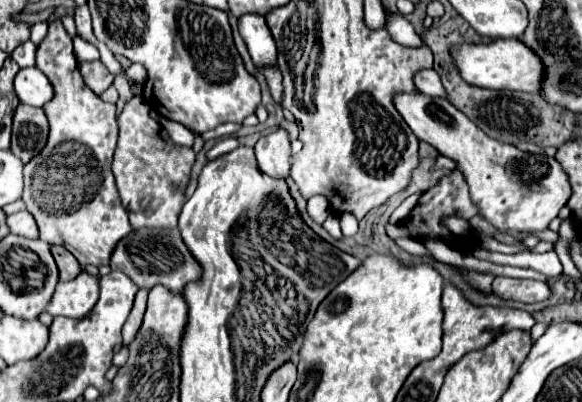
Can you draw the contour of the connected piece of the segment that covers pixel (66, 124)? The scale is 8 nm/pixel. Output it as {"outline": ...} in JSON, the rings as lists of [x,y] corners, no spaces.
{"outline":[[[59,19],[49,23],[49,31],[45,39],[37,45],[37,69],[41,69],[53,85],[53,99],[43,105],[43,111],[49,121],[49,137],[45,147],[33,157],[25,169],[25,185],[21,193],[21,201],[27,211],[35,217],[39,227],[39,239],[49,245],[63,245],[69,253],[75,255],[81,269],[87,265],[109,265],[111,251],[117,241],[131,231],[129,217],[125,207],[119,201],[119,193],[115,187],[115,177],[111,173],[113,149],[117,145],[117,121],[115,121],[115,105],[101,101],[85,83],[79,73],[79,65],[73,53],[73,39],[65,31]]]}

